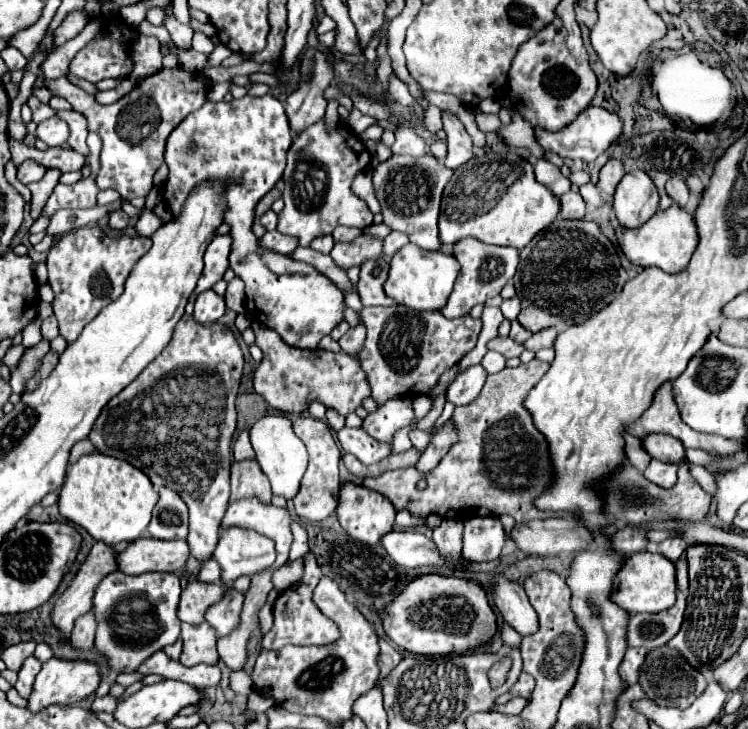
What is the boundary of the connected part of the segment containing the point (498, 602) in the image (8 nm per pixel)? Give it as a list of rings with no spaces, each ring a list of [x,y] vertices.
[[[500,575],[496,579],[492,601],[494,607],[502,613],[504,621],[522,637],[534,635],[538,631],[538,615],[518,583],[512,583],[510,579]]]

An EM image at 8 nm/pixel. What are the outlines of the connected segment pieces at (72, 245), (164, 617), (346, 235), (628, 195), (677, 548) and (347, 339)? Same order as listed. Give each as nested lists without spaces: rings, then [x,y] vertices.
[[[82,227],[78,231],[64,233],[48,251],[48,281],[54,291],[54,315],[60,325],[60,335],[72,343],[110,301],[118,299],[124,281],[130,275],[136,261],[150,249],[148,237],[120,237],[110,239],[100,227]]]
[[[114,571],[104,577],[94,593],[94,613],[98,621],[96,647],[106,655],[114,673],[132,673],[152,653],[178,639],[178,601],[180,579],[176,573],[126,575],[122,571]]]
[[[338,226],[336,227],[336,229],[334,229],[332,237],[334,237],[334,241],[352,241],[352,239],[356,239],[358,235],[362,234],[363,229],[355,227]]]
[[[644,171],[626,173],[616,187],[612,207],[622,227],[640,227],[658,209],[658,189]]]
[[[672,537],[672,539],[666,539],[662,543],[648,543],[648,551],[650,553],[662,553],[666,555],[670,561],[678,561],[680,555],[686,551],[686,541],[680,539],[680,537]]]
[[[360,321],[360,325],[348,329],[348,333],[338,341],[342,351],[348,353],[348,355],[356,355],[356,349],[360,349],[360,345],[364,343],[364,337],[366,337],[366,327],[364,323]]]

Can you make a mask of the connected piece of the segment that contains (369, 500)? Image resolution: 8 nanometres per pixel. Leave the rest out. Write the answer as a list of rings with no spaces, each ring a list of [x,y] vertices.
[[[346,483],[340,487],[340,503],[338,503],[336,513],[338,513],[340,525],[346,529],[346,533],[350,537],[354,537],[356,541],[366,543],[366,545],[380,543],[380,539],[394,529],[396,509],[392,507],[392,503],[384,495],[370,491],[370,489],[364,489],[362,485]]]

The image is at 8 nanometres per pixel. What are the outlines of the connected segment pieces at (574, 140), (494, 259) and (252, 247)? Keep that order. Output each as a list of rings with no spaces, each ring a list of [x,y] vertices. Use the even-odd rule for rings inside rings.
[[[590,105],[584,113],[580,113],[580,117],[572,125],[568,125],[568,129],[562,129],[560,133],[544,133],[544,129],[534,129],[534,133],[536,133],[538,143],[544,149],[550,149],[550,151],[558,153],[564,159],[594,161],[610,145],[614,145],[618,141],[618,137],[622,135],[622,121],[620,121],[620,117],[616,113],[610,113],[604,107]]]
[[[464,239],[454,245],[454,257],[460,263],[460,275],[456,279],[454,291],[442,309],[442,315],[448,319],[456,319],[462,315],[468,315],[470,309],[478,303],[486,303],[488,299],[500,295],[502,287],[508,283],[508,279],[514,277],[516,265],[518,265],[518,251],[512,247],[496,247],[496,245],[484,245],[476,239]]]
[[[272,95],[264,97],[250,97],[234,99],[230,103],[206,103],[196,113],[190,113],[168,137],[166,141],[166,163],[170,167],[170,175],[164,183],[164,201],[174,217],[180,215],[184,201],[192,193],[192,189],[202,181],[224,181],[226,191],[226,211],[222,215],[224,223],[230,225],[230,237],[232,237],[232,253],[230,253],[230,269],[246,283],[246,313],[276,329],[280,337],[300,349],[316,349],[320,339],[324,335],[330,335],[330,331],[344,319],[344,297],[342,291],[320,271],[316,271],[312,265],[294,261],[286,255],[272,253],[270,249],[260,249],[260,243],[256,235],[252,233],[252,221],[254,221],[254,207],[256,203],[280,181],[284,167],[286,167],[286,153],[292,145],[292,133],[288,127],[288,119],[284,113],[284,107],[278,99]]]

